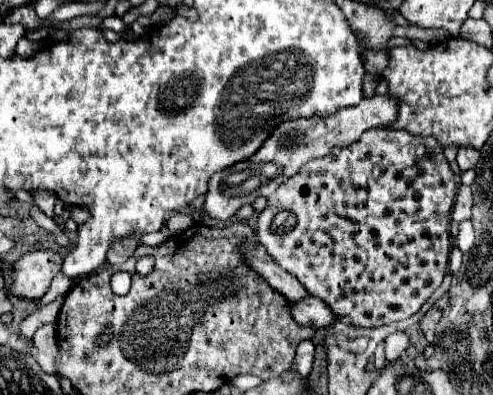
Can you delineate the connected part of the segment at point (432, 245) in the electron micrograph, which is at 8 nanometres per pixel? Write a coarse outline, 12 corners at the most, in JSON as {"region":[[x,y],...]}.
{"region":[[371,128],[267,198],[257,238],[355,326],[451,254],[433,136]]}

